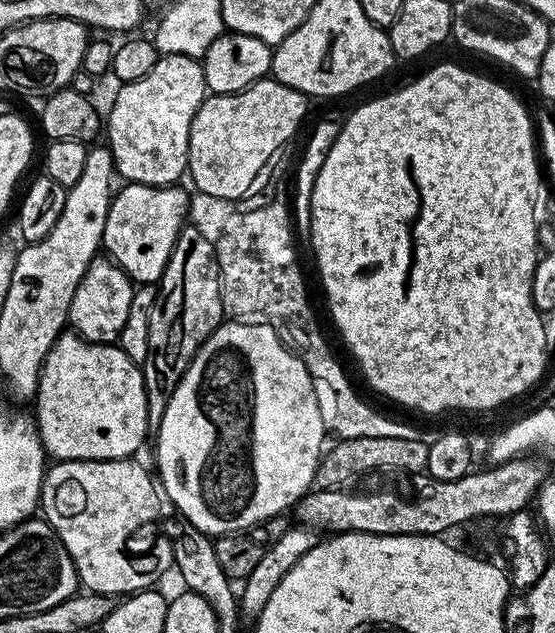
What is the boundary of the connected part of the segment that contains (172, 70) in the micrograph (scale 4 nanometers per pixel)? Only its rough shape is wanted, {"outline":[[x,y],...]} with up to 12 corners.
{"outline":[[201,59],[123,83],[106,145],[125,183],[175,186],[206,97]]}

